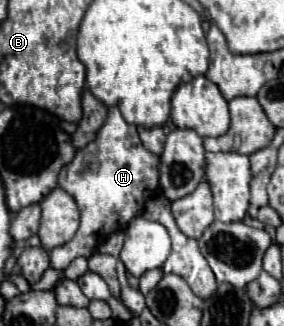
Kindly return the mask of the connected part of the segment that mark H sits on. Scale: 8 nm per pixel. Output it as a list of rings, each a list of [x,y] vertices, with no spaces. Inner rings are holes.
[[[108,108],[108,118],[96,138],[84,150],[78,150],[76,158],[60,172],[58,186],[76,200],[80,210],[80,228],[70,242],[50,250],[52,268],[64,270],[76,256],[90,256],[100,240],[124,230],[132,218],[142,214],[146,200],[150,200],[160,188],[158,164],[160,156],[142,146],[136,126],[128,124],[118,108]],[[84,158],[94,158],[96,162],[88,168],[84,166]]]

